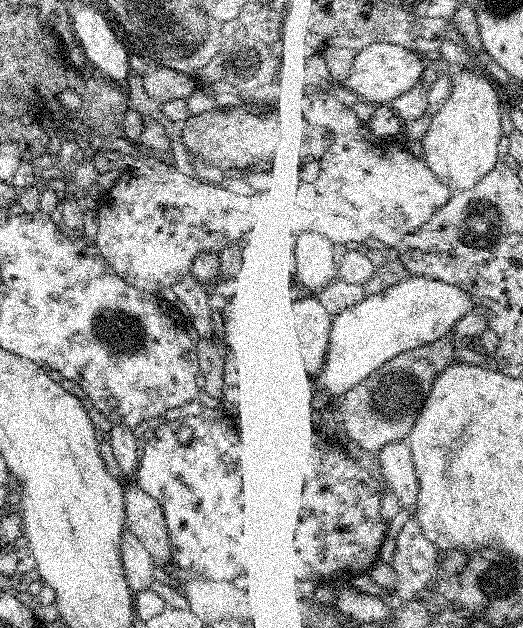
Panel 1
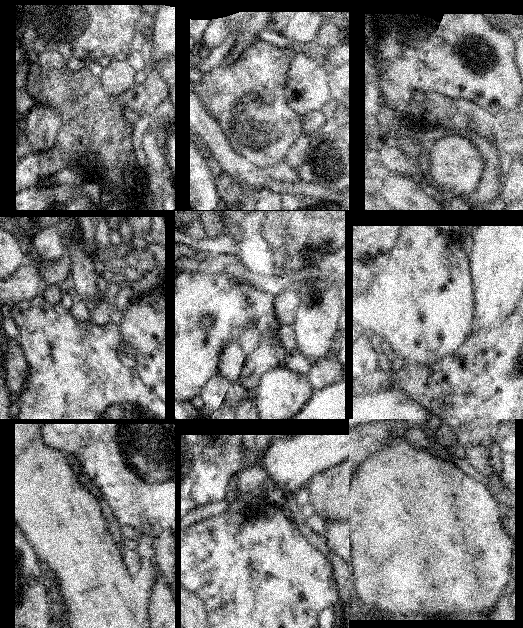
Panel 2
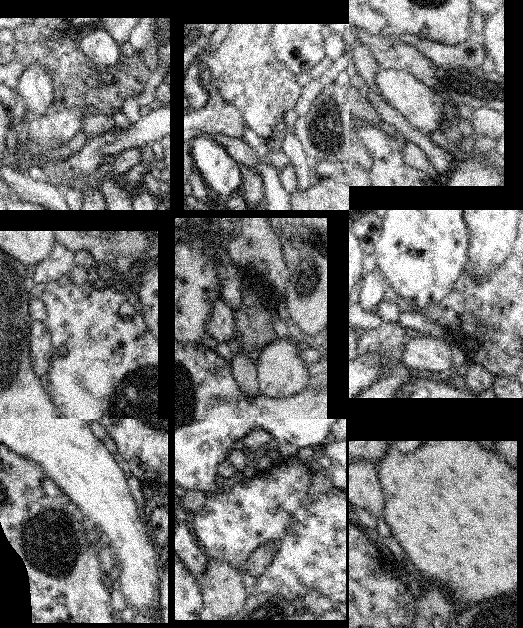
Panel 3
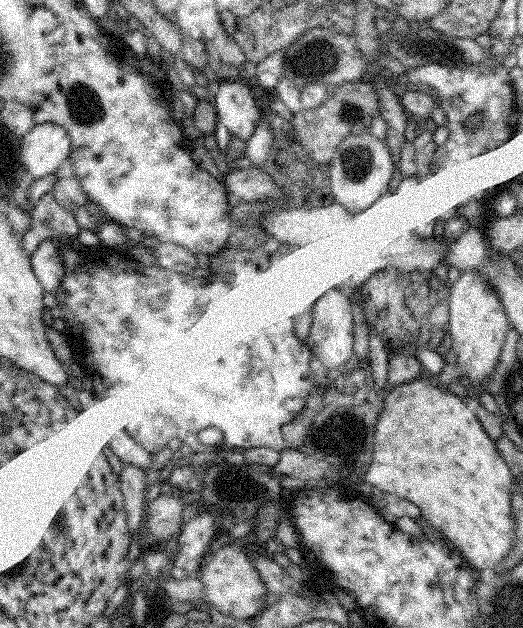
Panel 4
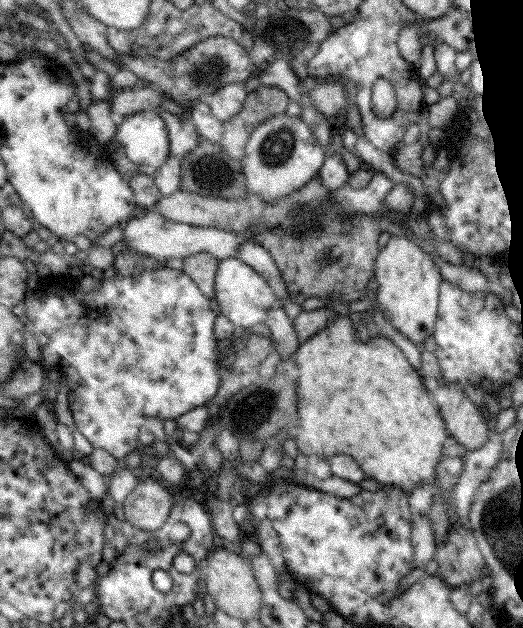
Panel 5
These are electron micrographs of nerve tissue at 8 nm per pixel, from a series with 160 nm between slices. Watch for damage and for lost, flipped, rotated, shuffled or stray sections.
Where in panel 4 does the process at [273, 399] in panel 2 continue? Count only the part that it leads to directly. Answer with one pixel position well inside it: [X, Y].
[331, 339]

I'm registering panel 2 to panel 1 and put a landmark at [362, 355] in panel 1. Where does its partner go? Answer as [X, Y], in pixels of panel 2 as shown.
[337, 442]

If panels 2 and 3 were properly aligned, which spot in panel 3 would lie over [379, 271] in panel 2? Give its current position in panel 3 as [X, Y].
[377, 225]

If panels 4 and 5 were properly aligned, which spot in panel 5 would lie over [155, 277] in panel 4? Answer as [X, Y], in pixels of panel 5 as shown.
[87, 279]

